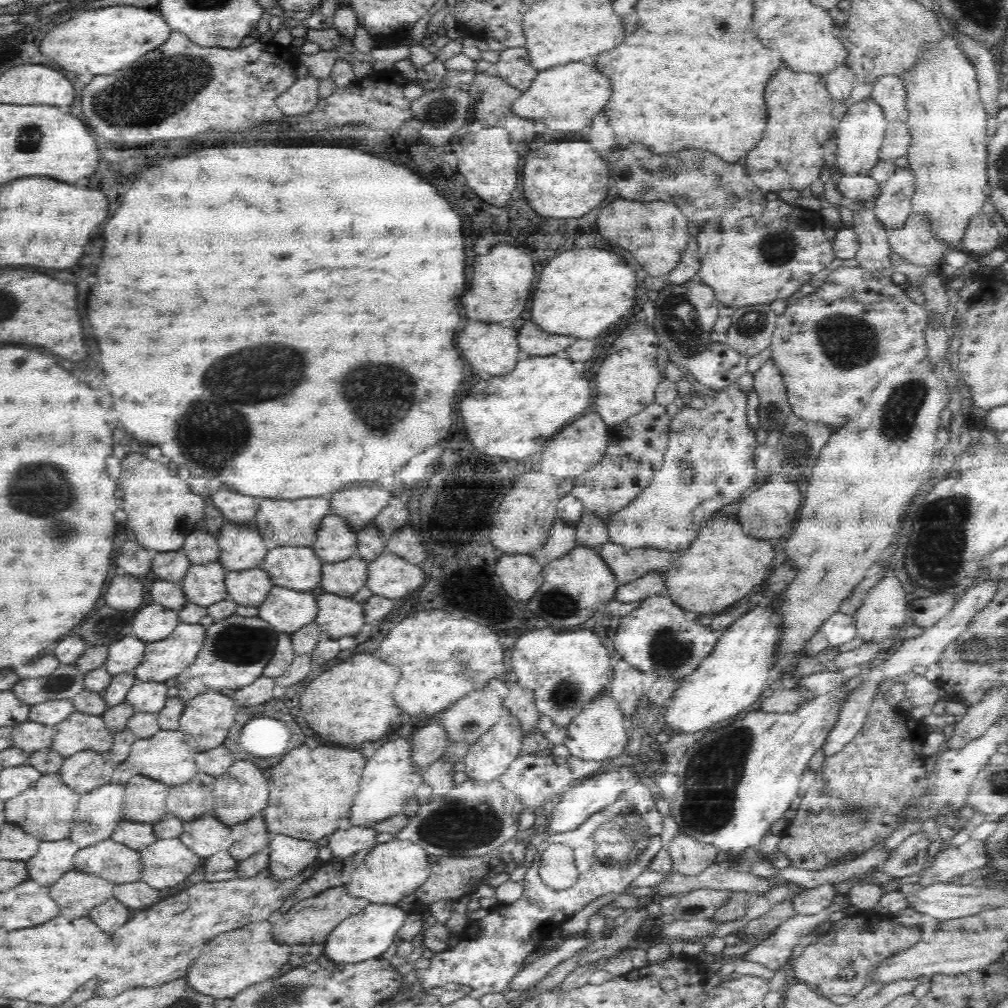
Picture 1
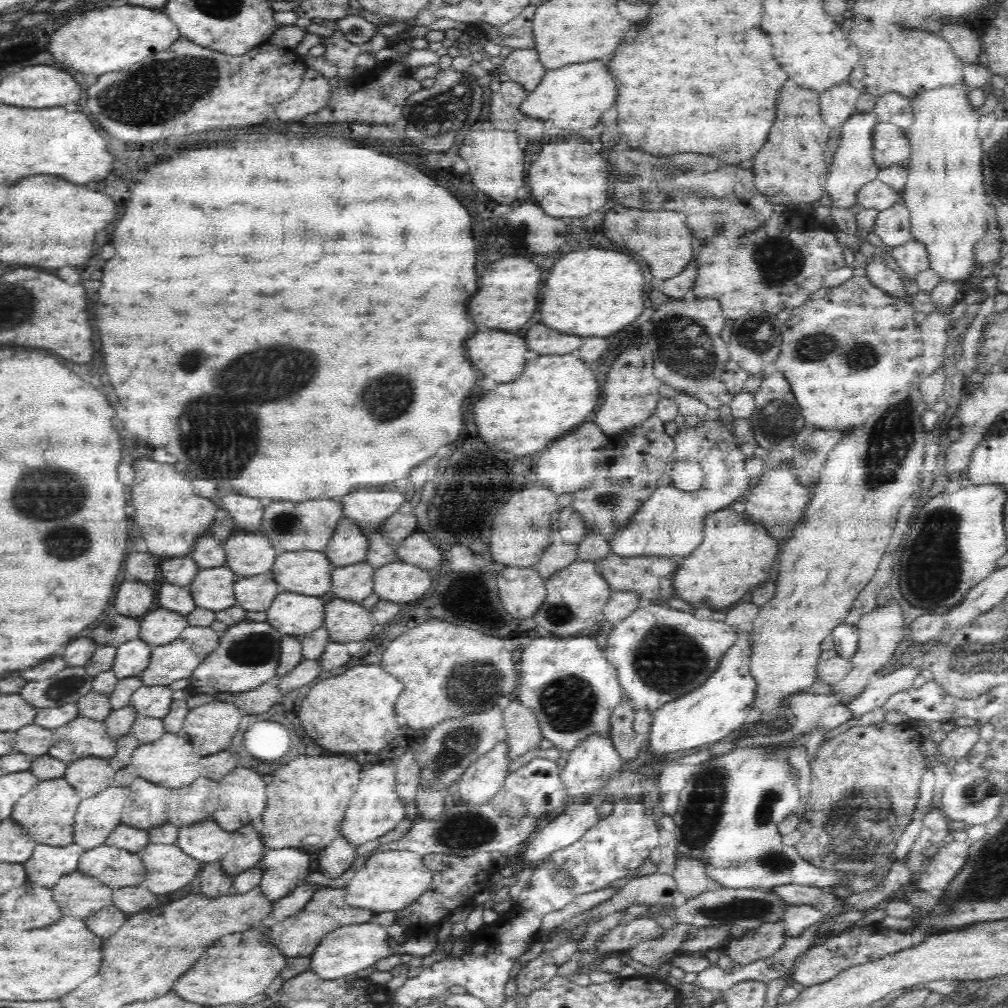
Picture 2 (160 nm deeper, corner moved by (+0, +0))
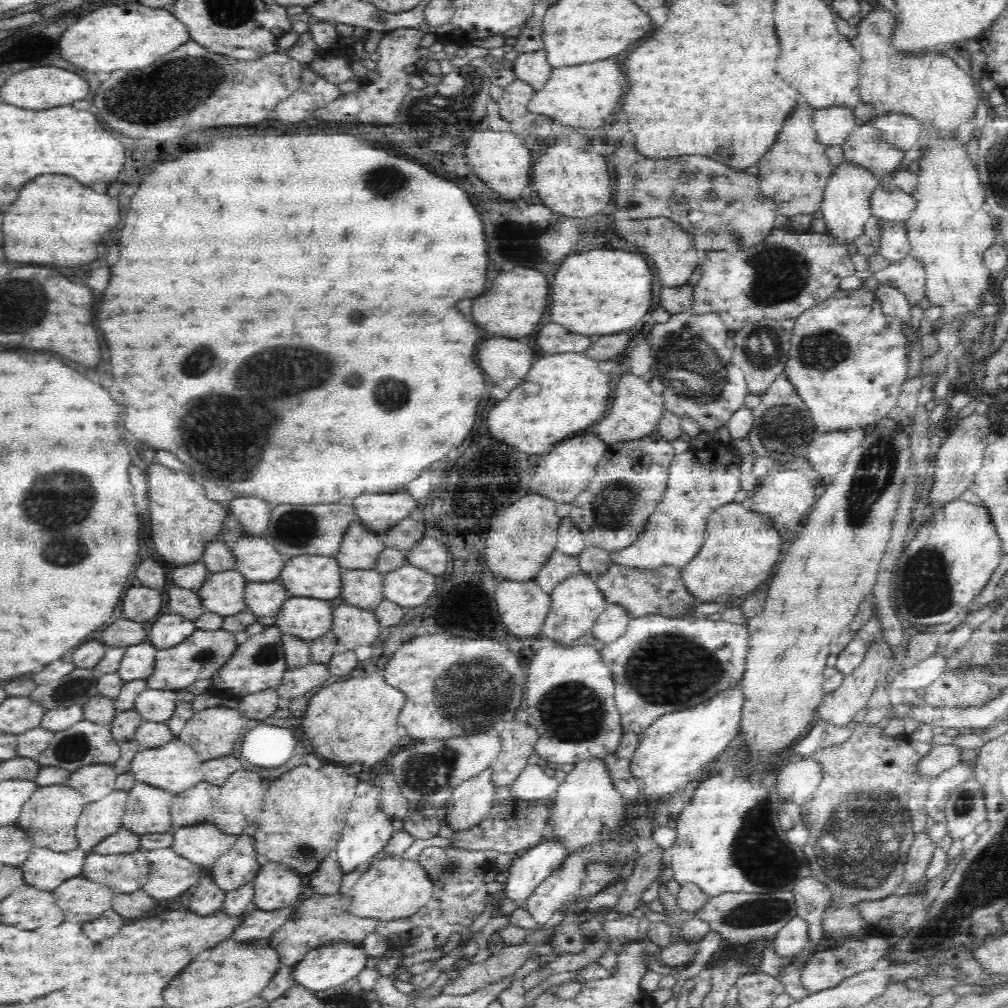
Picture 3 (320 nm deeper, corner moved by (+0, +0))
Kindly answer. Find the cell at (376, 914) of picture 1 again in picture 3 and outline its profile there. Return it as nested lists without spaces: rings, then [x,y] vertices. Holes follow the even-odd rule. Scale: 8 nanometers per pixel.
[[[341,937],[340,940],[329,941],[307,952],[307,955],[296,964],[294,977],[297,984],[302,984],[314,991],[326,990],[357,977],[367,968],[366,962],[368,962],[368,954],[362,941]]]

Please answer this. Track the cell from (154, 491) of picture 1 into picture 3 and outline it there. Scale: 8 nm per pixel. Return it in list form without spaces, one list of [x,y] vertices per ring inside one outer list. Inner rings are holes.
[[[162,464],[146,468],[148,474],[148,512],[154,548],[163,560],[175,565],[200,561],[208,540],[219,537],[228,508],[204,496],[204,488],[184,472],[170,470]]]

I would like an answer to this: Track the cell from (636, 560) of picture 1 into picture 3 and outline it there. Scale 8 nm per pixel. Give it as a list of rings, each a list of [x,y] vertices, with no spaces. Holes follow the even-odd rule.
[[[612,562],[604,572],[595,575],[599,587],[607,597],[607,602],[623,604],[635,616],[644,616],[648,613],[663,613],[664,616],[680,616],[681,613],[689,614],[690,606],[694,600],[680,576],[681,568],[662,564],[656,568],[638,568],[628,564]]]

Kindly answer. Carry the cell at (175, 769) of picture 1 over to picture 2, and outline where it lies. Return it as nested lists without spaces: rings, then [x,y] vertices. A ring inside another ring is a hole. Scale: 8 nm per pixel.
[[[164,732],[158,740],[140,744],[132,753],[129,763],[114,773],[113,784],[127,787],[135,778],[142,777],[156,784],[166,785],[172,789],[192,784],[201,777],[200,754],[195,745],[182,734]]]

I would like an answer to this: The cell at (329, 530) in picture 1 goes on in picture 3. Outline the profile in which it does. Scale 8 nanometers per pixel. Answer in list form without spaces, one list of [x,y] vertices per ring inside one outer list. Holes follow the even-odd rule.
[[[357,519],[348,522],[340,548],[332,556],[342,569],[373,568],[383,546],[383,535],[368,530]]]

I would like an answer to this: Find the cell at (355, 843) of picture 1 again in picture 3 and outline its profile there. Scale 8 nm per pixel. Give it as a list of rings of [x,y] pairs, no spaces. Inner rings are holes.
[[[333,849],[307,877],[307,883],[313,887],[314,894],[336,893],[340,890],[340,884],[346,873],[342,864],[338,861],[337,849]]]

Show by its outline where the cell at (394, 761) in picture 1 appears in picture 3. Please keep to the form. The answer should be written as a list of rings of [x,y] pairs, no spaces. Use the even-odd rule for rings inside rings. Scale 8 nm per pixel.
[[[371,785],[368,791],[354,798],[347,810],[345,824],[337,845],[338,861],[342,864],[344,873],[350,874],[355,870],[362,870],[374,862],[375,855],[383,850],[388,840],[395,834],[394,816],[383,809],[381,794],[382,787]]]

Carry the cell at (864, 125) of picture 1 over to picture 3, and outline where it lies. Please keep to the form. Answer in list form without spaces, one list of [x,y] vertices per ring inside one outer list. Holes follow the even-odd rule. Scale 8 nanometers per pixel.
[[[845,160],[833,168],[827,180],[819,211],[823,214],[829,232],[842,243],[845,243],[846,239],[855,240],[863,233],[864,224],[873,215],[870,210],[870,194],[878,186],[881,178],[854,161]]]

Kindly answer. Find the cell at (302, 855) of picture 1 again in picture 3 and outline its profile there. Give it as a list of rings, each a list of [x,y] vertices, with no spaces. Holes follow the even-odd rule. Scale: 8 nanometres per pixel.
[[[268,861],[253,879],[254,909],[277,910],[290,905],[303,892],[307,877],[282,861]]]

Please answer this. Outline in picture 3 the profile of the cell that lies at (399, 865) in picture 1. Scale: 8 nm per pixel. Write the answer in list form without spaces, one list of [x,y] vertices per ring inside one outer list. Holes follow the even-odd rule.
[[[400,856],[384,857],[375,860],[360,870],[360,877],[351,888],[352,896],[348,910],[354,916],[380,920],[392,920],[410,917],[432,896],[432,880],[426,870],[413,858],[403,859]]]

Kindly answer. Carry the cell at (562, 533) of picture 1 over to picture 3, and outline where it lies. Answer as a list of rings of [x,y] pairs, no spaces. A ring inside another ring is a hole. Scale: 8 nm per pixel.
[[[555,549],[536,576],[537,583],[550,592],[558,582],[578,570],[579,559],[576,554],[566,554]]]

